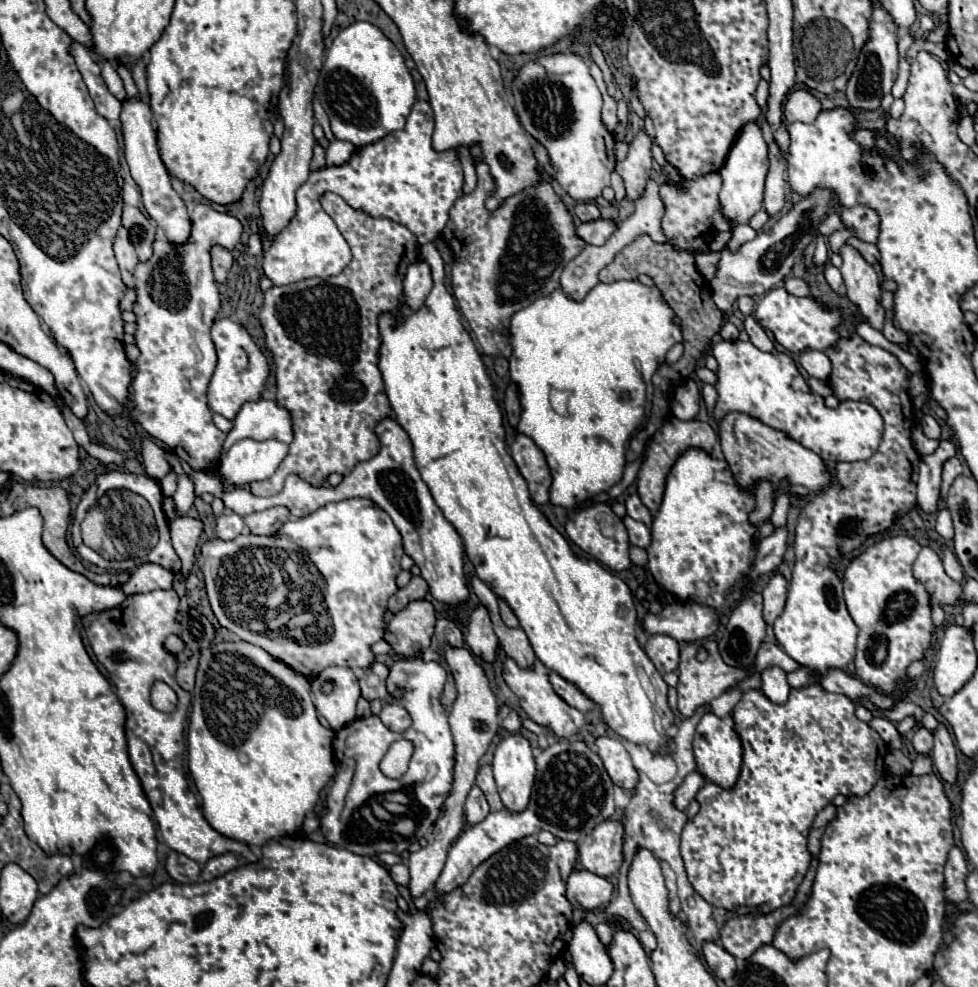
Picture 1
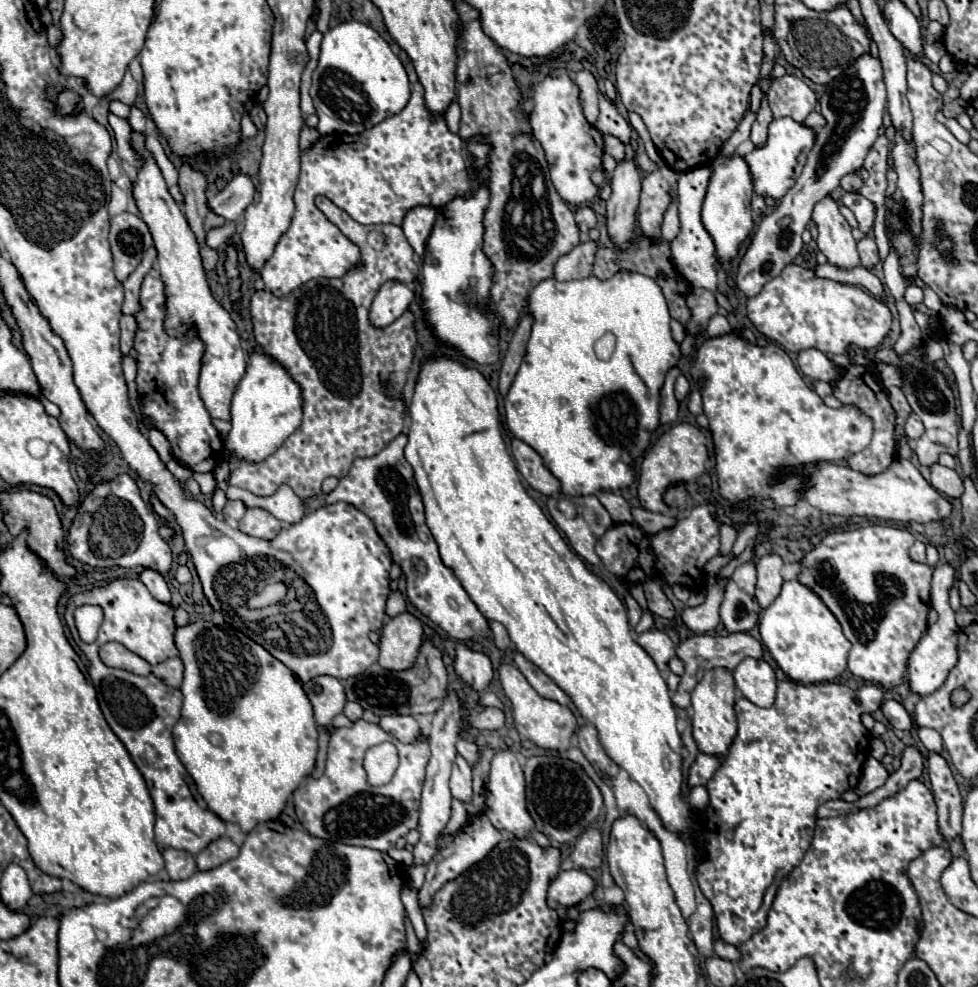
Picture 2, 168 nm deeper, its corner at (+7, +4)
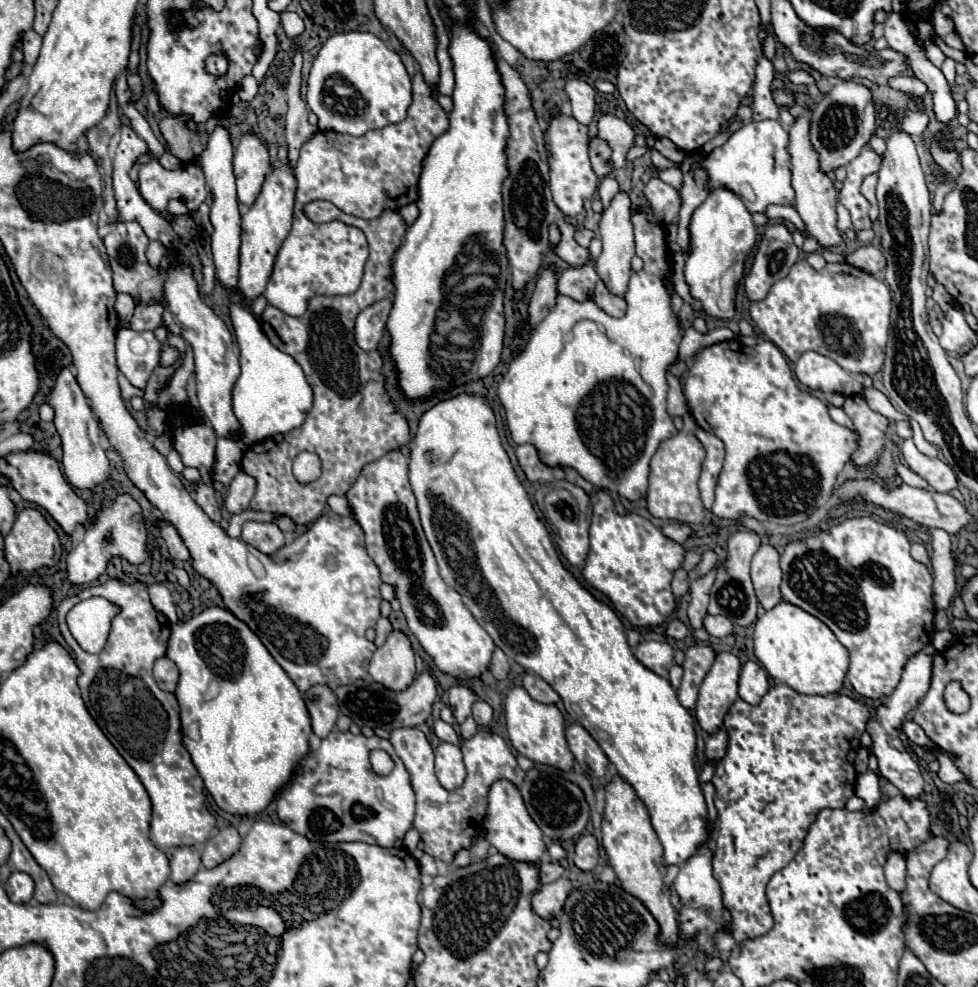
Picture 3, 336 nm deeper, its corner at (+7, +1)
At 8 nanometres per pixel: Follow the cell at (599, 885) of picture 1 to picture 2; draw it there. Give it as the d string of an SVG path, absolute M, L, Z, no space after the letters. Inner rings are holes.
M582 870L560 872L548 888L548 906L554 910L578 906L594 890L592 878Z

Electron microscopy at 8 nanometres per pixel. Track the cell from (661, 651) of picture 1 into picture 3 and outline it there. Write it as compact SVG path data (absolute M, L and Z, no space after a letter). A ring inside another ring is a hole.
M640 641L634 647L636 659L660 677L668 677L668 669L674 663L674 649L662 641Z

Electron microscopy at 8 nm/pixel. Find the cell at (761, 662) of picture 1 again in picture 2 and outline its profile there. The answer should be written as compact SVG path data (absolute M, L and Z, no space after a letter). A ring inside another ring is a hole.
M702 634L702 636L692 636L692 638L684 640L678 646L678 656L684 662L686 672L684 672L684 676L680 680L678 690L672 694L672 702L678 708L688 710L690 708L690 694L692 694L694 686L700 682L700 678L704 676L704 672L708 672L712 668L718 668L718 666L728 668L728 670L734 670L744 658L760 658L762 656L762 644L756 638L752 638L750 634L728 634L728 636Z

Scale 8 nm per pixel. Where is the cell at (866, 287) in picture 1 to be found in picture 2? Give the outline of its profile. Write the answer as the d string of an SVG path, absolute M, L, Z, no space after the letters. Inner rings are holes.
M824 196L814 204L812 222L818 228L818 250L828 258L830 264L840 268L860 266L852 228L840 214L838 204L832 200L832 196Z

